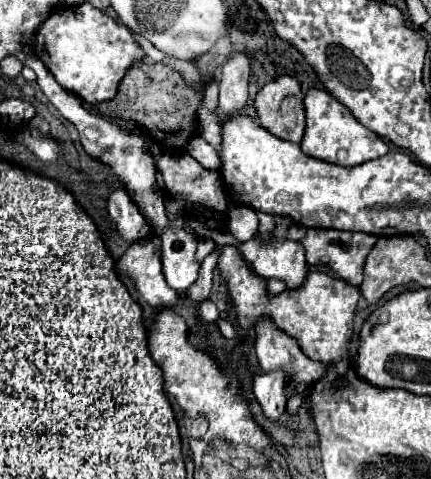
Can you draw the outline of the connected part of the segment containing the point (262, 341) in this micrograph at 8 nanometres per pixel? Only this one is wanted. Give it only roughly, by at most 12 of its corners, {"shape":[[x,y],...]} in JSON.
{"shape":[[267,315],[255,323],[265,371],[283,367],[295,383],[319,381],[327,363],[305,357]]}

